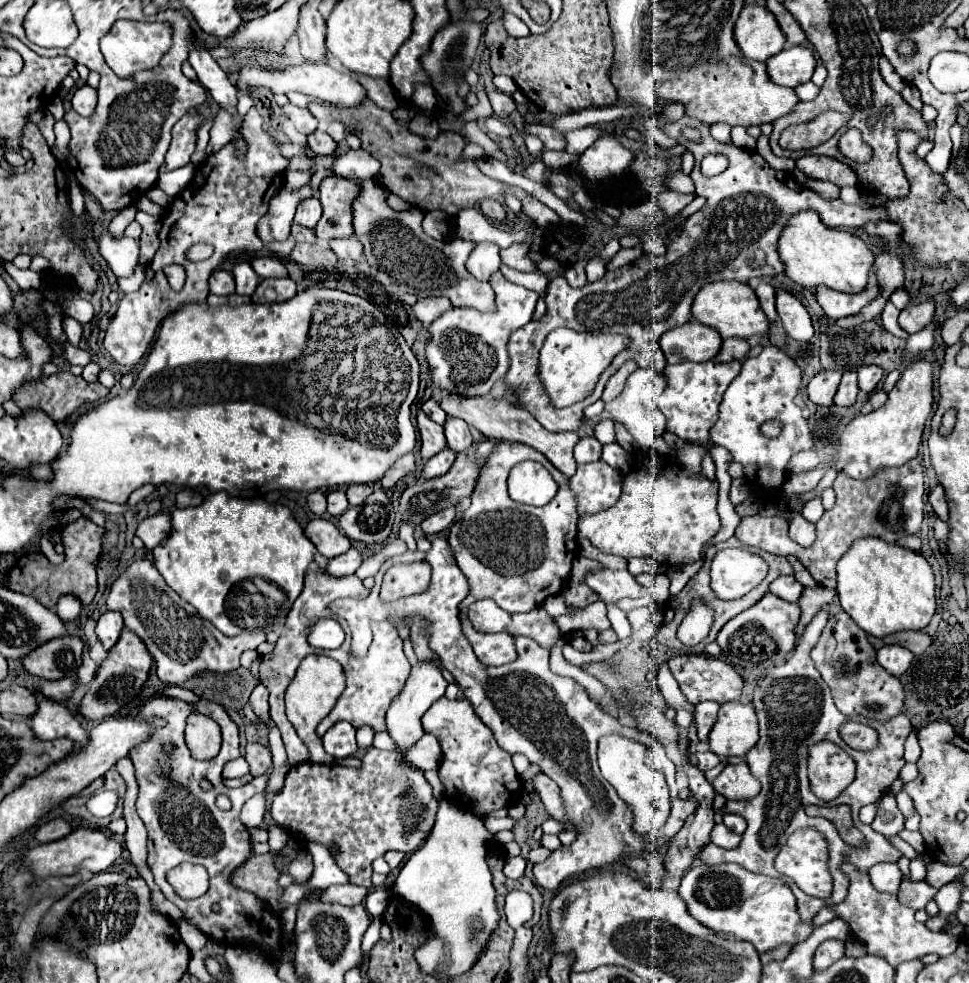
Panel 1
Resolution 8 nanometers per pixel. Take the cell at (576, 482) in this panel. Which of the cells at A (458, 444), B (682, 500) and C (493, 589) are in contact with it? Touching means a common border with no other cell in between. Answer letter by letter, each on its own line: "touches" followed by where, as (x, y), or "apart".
A: apart
B: touches (610, 506)
C: touches (575, 495)

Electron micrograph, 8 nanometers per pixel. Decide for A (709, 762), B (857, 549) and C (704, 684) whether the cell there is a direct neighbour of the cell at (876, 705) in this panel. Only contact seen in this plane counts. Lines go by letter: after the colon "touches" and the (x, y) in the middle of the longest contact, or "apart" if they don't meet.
A: apart
B: touches (855, 622)
C: apart

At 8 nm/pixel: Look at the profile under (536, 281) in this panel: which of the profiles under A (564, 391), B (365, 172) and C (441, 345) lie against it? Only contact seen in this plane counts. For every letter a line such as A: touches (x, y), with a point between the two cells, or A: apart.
A: apart
B: apart
C: touches (519, 284)

